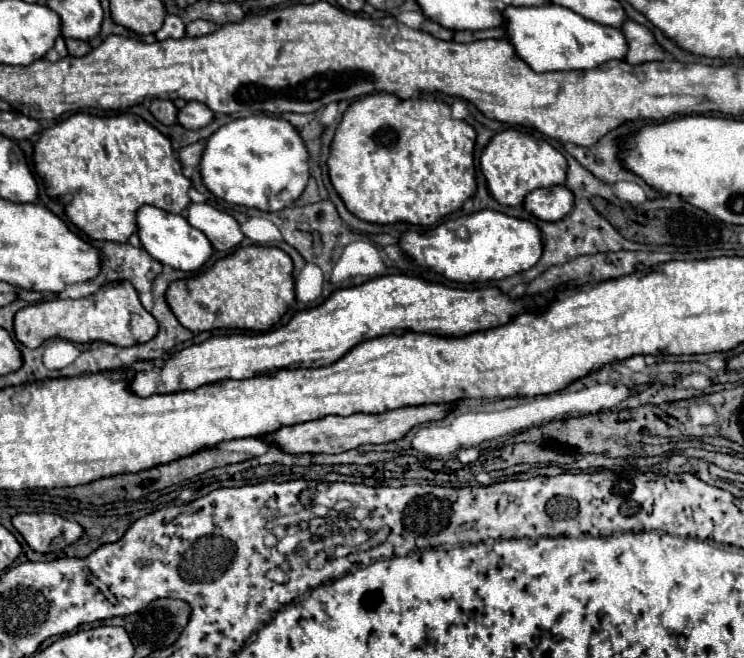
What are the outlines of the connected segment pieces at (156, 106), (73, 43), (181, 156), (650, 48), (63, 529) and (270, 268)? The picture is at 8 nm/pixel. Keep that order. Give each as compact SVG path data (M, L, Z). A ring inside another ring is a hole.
M152 100L150 104L150 112L154 114L156 120L160 120L166 126L172 126L176 122L176 106L172 104L172 100Z
M66 40L66 48L70 56L86 56L90 52L90 44L82 40Z
M196 142L196 144L190 144L186 148L180 148L178 150L178 160L182 166L192 166L192 168L198 168L200 164L200 156L202 156L202 150L204 150L204 142Z
M626 20L620 26L626 42L628 42L628 52L626 52L626 62L628 64L644 64L644 62L654 62L654 60L664 60L664 50L656 44L652 32L634 22L634 20Z
M16 514L12 524L28 546L42 554L62 550L82 536L80 524L64 520L58 514Z
M242 246L234 254L216 260L198 276L176 280L166 290L166 304L176 320L190 332L238 328L266 332L284 316L294 302L292 260L276 246Z

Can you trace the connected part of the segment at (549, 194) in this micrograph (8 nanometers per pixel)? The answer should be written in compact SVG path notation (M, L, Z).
M566 186L538 188L524 198L524 208L540 220L562 220L574 204L574 196Z

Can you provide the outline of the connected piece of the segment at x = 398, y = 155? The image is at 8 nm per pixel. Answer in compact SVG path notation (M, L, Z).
M370 94L346 108L330 144L330 158L326 162L328 176L346 208L366 222L436 226L444 216L460 210L476 192L474 140L474 128L464 120L454 120L450 106L444 102L424 98L400 100L394 94Z

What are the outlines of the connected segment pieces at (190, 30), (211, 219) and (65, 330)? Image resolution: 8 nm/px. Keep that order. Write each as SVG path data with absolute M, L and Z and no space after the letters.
M192 20L186 24L186 36L204 36L214 30L216 30L216 26L208 20Z
M192 202L186 208L186 220L194 228L206 234L214 250L230 250L230 248L236 248L244 240L240 224L230 214L220 212L210 204Z
M110 284L106 290L98 290L86 298L78 300L48 300L20 308L14 316L16 340L28 348L38 348L48 338L64 338L76 344L86 342L108 342L116 346L132 346L148 342L156 336L158 324L150 312L146 312L138 300L132 284Z

